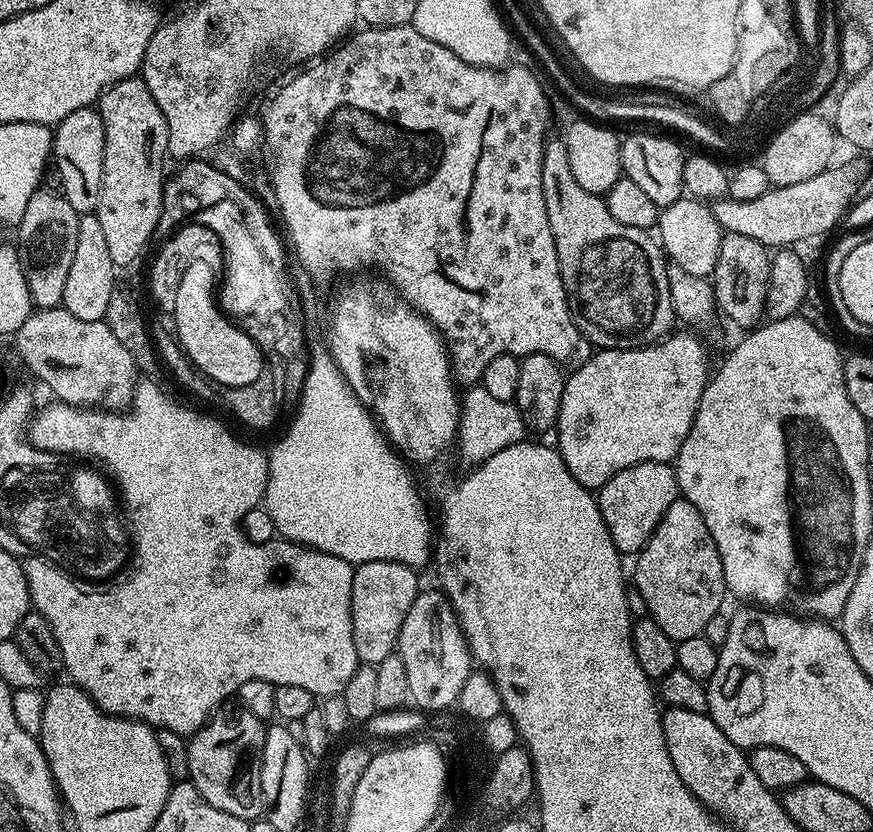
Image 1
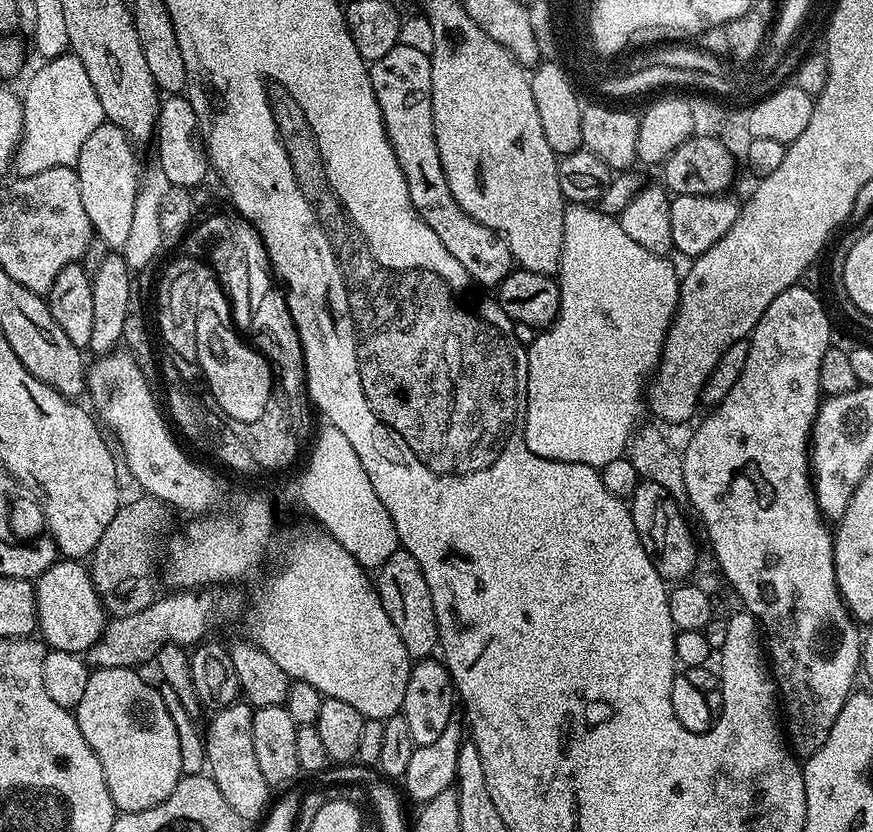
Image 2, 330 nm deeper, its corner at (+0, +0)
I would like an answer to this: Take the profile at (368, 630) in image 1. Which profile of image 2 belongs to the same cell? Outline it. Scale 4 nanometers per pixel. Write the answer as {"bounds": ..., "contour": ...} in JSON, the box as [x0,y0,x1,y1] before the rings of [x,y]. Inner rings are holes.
{"bounds":[374,550,440,661],"contour":[[[403,550],[390,554],[390,558],[386,558],[386,562],[375,573],[374,587],[390,622],[394,622],[394,630],[398,630],[398,638],[402,638],[402,646],[406,646],[409,657],[413,661],[431,657],[437,651],[440,635],[434,602],[430,602],[430,590],[426,586],[426,578],[422,578],[422,570],[416,559]]]}

